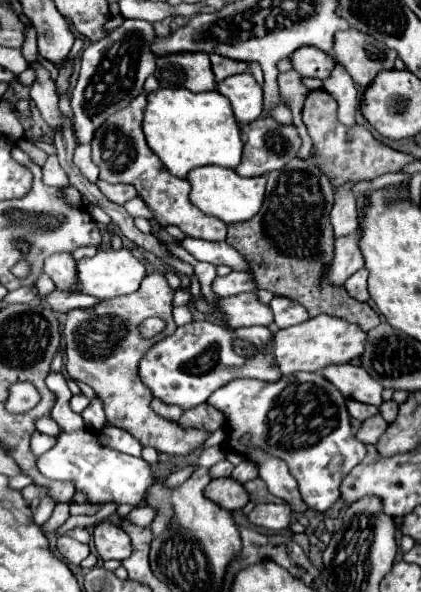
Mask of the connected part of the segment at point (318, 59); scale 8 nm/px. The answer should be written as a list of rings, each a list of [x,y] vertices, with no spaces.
[[[303,46],[295,50],[291,54],[291,64],[293,64],[293,70],[297,70],[301,76],[319,78],[319,80],[325,80],[335,68],[335,60],[331,54],[311,46]]]

